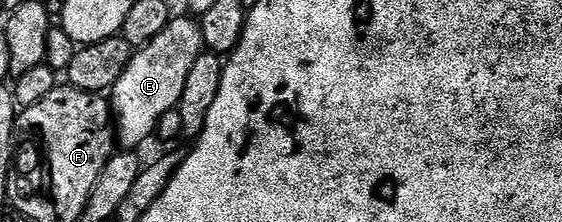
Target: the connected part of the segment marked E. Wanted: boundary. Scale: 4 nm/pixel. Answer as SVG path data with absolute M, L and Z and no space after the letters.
M172 16L170 23L142 49L131 54L129 67L121 71L121 79L109 90L109 100L113 114L113 128L118 141L124 150L135 151L147 140L155 137L155 128L165 115L165 111L176 108L185 91L185 79L193 63L205 51L199 21L194 16Z

